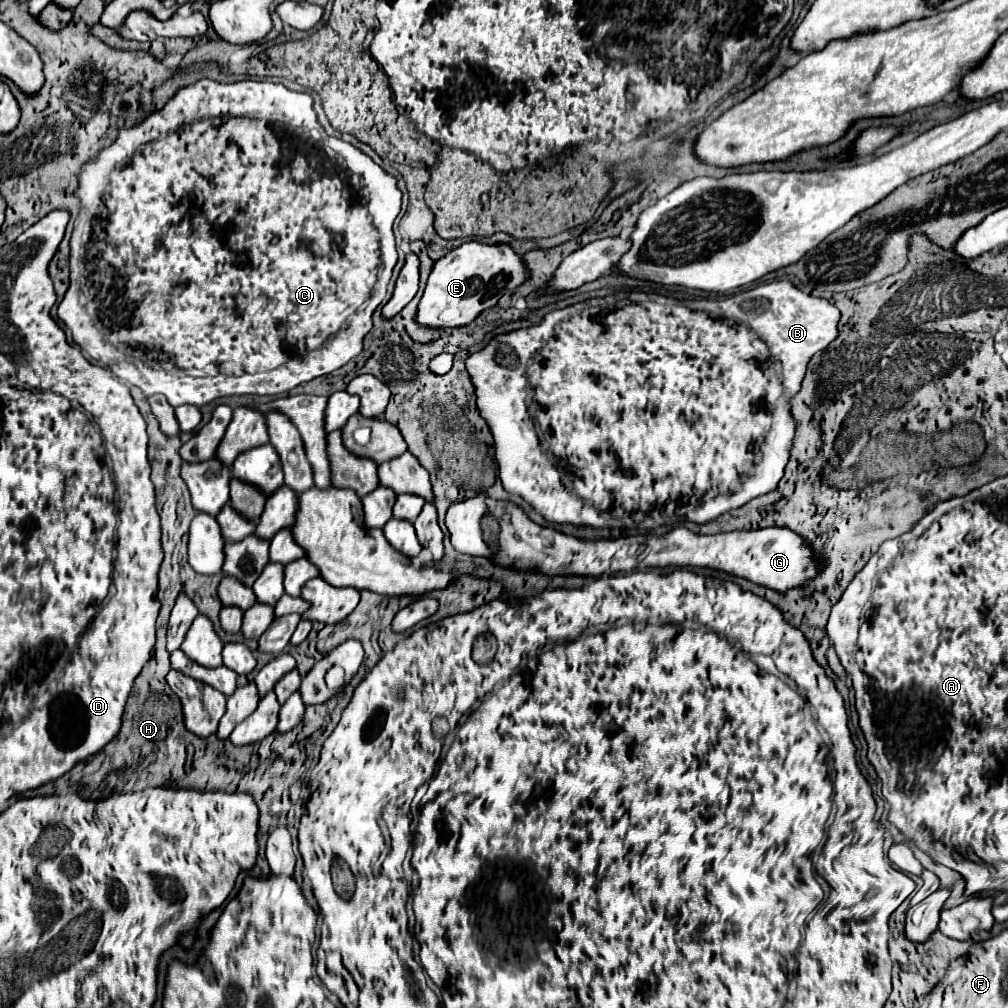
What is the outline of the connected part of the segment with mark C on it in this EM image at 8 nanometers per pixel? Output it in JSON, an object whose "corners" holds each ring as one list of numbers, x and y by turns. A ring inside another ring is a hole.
{"corners":[[200,79,200,81,192,83,192,85,186,85,186,87,178,89,176,95,162,109,156,109,144,121,140,121,140,123,136,123,136,125,132,125,128,129,120,129,118,137,114,139,114,143,108,145,108,147,104,147,94,159,90,159,82,167,82,185,78,185,76,191,78,191,76,197,80,199,82,209,78,213,78,219,74,221,74,233,72,233,72,239,70,239,70,287,68,287,62,303,58,305,58,317,70,329,74,343,82,343,82,351,88,353,94,361,106,365,118,379,126,381,128,385,140,387,144,391,144,395,148,395,148,397,152,397,152,395,164,395,172,407,180,407,184,403,194,405,194,407,204,407,204,405,212,403,214,399,228,397,228,395,280,395,280,393,288,393,290,389,294,389,300,383,312,381,314,377,320,377,320,375,328,375,334,369,346,365,352,357,356,357,362,351,362,339,372,329,372,313,374,313,374,309,386,297,386,287,388,287,388,281,392,277,392,267,394,267,396,255,398,255,396,253,393,223,396,215,400,213,402,191,396,185,396,177,390,175,390,173,386,173,378,163,374,163,360,149,356,151,354,145,330,137,324,131,324,127,318,123,318,117,316,117,316,111,314,111,314,101,312,101,310,93,306,93,306,91,292,91,292,89,284,87,282,83,272,83,272,81,248,79,248,81,236,81,236,83,218,83,214,79],[304,139,306,139,306,171,304,171,304,177,302,177,302,175,294,175,292,167,298,165,300,155,304,153],[150,357,164,357,166,359,164,369,154,369,154,373,156,373,156,385,154,385,154,377,150,377],[248,373,256,375,256,383,238,381,242,375,248,375]]}

